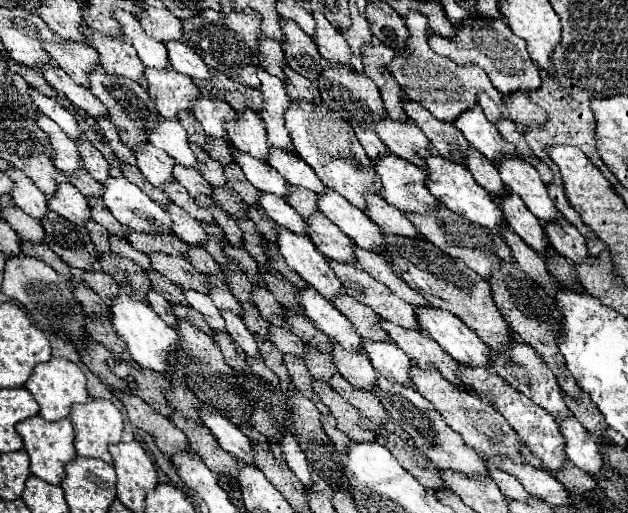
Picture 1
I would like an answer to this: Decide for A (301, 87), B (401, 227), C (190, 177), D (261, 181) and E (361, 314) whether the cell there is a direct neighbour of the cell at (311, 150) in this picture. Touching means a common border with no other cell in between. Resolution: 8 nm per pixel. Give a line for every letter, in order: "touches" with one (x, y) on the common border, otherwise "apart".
A: touches (305, 99)
B: touches (364, 197)
C: apart
D: apart
E: apart

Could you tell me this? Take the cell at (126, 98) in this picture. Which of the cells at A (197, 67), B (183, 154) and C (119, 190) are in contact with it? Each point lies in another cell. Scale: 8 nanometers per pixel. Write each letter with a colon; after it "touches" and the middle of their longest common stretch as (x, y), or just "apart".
A: apart
B: touches (150, 129)
C: apart

